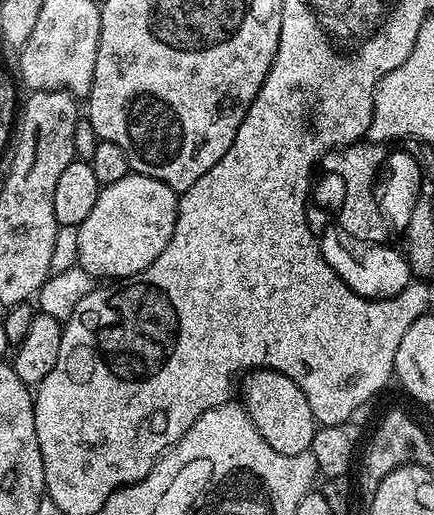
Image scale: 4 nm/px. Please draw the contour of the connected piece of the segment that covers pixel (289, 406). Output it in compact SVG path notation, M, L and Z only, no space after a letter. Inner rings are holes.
M268 368L253 371L247 380L242 404L258 434L262 434L262 438L266 438L266 442L270 442L278 454L297 456L309 451L318 425L310 410L310 402L306 402L306 394L302 394L299 386L286 378L286 374L272 372Z

